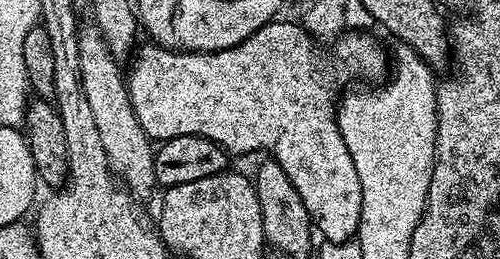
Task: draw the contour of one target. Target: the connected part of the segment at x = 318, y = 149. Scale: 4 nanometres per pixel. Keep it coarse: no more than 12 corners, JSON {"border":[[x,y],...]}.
{"border":[[273,19],[213,53],[141,44],[153,142],[265,149],[315,232],[360,227],[343,85],[389,72],[370,34],[324,54]]}

